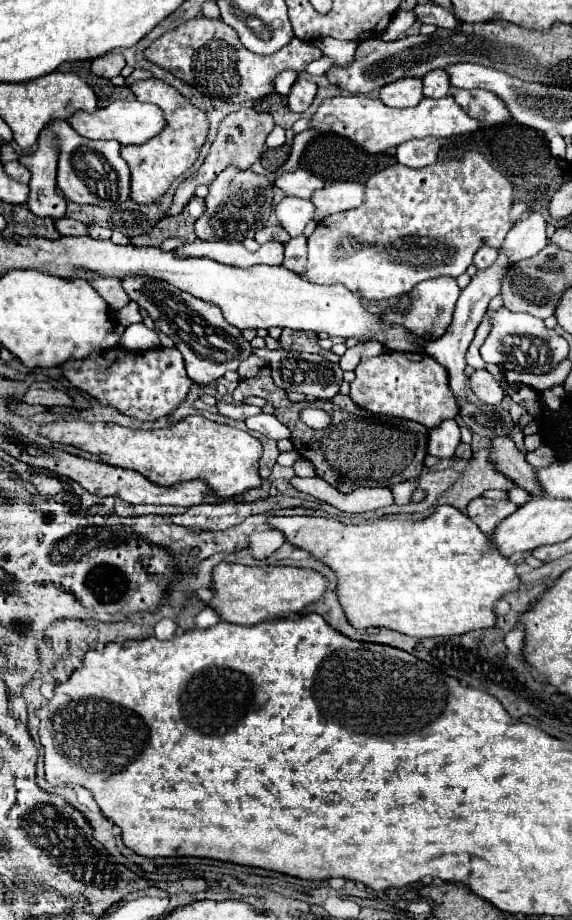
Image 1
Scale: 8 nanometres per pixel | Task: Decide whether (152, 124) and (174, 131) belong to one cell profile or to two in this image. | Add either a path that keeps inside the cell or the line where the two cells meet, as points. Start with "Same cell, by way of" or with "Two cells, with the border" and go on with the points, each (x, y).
Two cells, with the border (122, 146), (145, 144), (146, 141), (161, 134), (166, 126), (165, 115), (158, 106), (136, 99)

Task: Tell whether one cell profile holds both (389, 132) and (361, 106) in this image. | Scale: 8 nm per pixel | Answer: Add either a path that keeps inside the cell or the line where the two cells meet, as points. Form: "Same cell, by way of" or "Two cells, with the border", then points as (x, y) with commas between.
Same cell, by way of (375, 118)

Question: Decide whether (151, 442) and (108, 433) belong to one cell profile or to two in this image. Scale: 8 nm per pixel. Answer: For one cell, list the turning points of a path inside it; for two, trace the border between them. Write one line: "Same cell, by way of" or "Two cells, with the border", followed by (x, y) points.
Same cell, by way of (137, 451), (108, 436)

